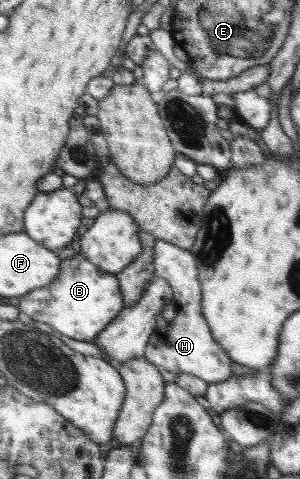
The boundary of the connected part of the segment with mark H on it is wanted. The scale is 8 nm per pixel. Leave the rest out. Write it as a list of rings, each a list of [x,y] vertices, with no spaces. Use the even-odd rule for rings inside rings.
[[[157,240],[153,269],[155,276],[164,278],[171,286],[177,313],[174,319],[168,322],[169,327],[165,333],[153,331],[144,349],[145,358],[159,368],[164,384],[174,382],[180,373],[197,375],[208,384],[229,379],[233,375],[231,359],[211,335],[212,329],[201,313],[201,282],[191,251]]]

